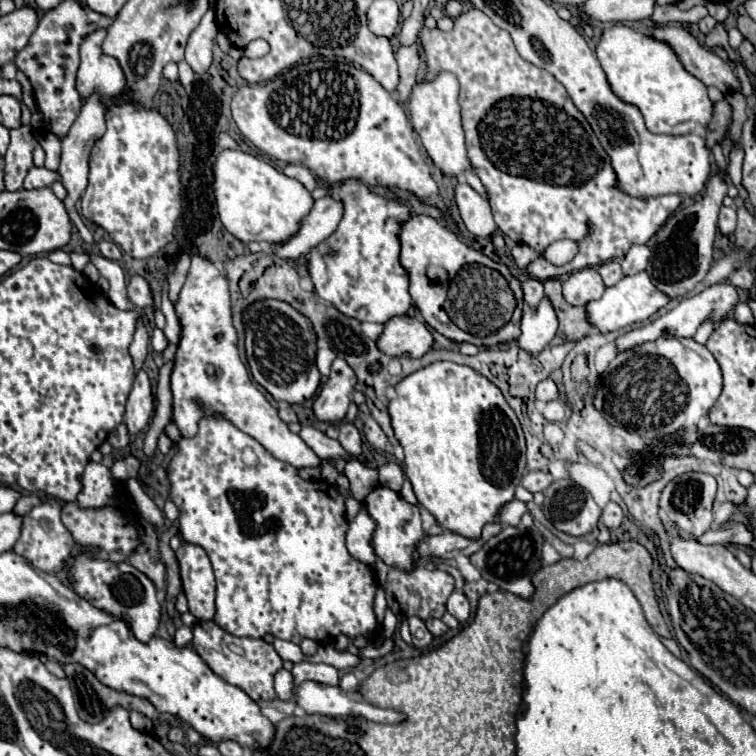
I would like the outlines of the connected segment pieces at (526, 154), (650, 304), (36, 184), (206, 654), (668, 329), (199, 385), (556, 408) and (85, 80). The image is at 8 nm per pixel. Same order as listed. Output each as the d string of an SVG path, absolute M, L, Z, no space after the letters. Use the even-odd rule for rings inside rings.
M470 9L462 13L454 19L452 31L422 27L420 33L420 45L426 57L424 81L434 79L440 75L440 71L454 73L460 81L458 101L462 107L466 149L474 173L480 177L490 195L490 207L496 225L512 241L526 243L540 255L526 267L528 275L544 281L586 269L588 265L600 265L608 259L624 257L632 243L644 245L680 205L680 195L634 199L616 189L616 175L610 167L610 159L600 147L588 121L570 101L566 89L548 71L522 59L508 31L496 27L482 11ZM582 227L590 227L590 231L584 233ZM558 239L572 239L578 243L576 257L562 267L556 267L542 257L548 245Z
M644 271L632 277L620 279L620 283L616 283L614 287L608 287L600 299L590 301L586 309L588 309L588 321L594 327L598 327L602 333L608 333L608 331L618 331L628 325L646 321L648 317L652 317L658 309L666 307L668 303L670 303L668 295L664 295L662 291L656 291L656 287L652 287L652 281L648 279L648 273Z
M32 167L24 179L24 189L42 189L60 181L58 171L50 171L46 167Z
M200 621L194 625L192 647L216 675L220 675L230 685L240 687L254 701L276 699L272 679L276 671L282 669L282 659L274 651L272 643L266 643L264 639L252 639L252 637L234 637L214 621Z
M726 283L712 285L712 287L704 289L702 293L694 295L694 297L682 299L682 301L680 301L672 311L668 311L666 315L662 315L662 317L658 317L658 319L654 319L654 321L642 325L642 327L636 327L636 329L632 329L632 331L620 335L620 337L616 339L616 351L618 351L618 353L620 353L620 351L628 351L628 349L632 349L632 347L636 347L636 345L640 345L640 343L656 341L660 335L672 335L672 337L678 337L678 339L680 339L680 337L692 337L692 335L696 333L698 325L700 325L704 319L708 319L708 317L712 317L714 321L724 319L724 317L732 311L732 307L734 307L736 301L738 301L738 291L736 291L736 287L726 285Z
M194 255L186 283L180 291L180 299L174 307L182 325L182 339L178 343L172 371L172 421L178 425L182 435L196 435L196 425L200 419L204 419L208 413L220 413L240 431L250 433L276 459L290 463L296 469L318 467L318 455L298 435L288 431L288 425L278 417L278 411L252 385L248 371L240 361L236 347L238 337L232 327L228 281L220 269L210 261Z
M550 401L550 403L546 405L546 409L544 409L544 417L546 417L548 421L564 421L564 411L566 411L564 403L560 403L560 401Z
M90 31L80 45L80 67L78 67L78 91L86 99L92 91L102 95L108 105L112 97L124 91L124 73L114 57L102 53L102 41L106 31Z

